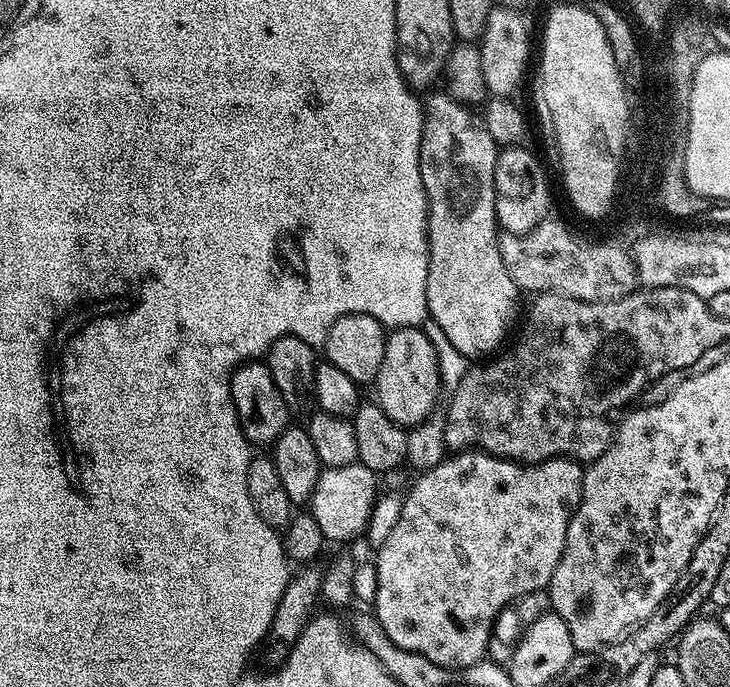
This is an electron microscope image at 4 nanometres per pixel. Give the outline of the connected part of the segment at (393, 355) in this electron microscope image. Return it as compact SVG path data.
M393 328L387 337L382 366L378 366L374 381L374 400L382 410L386 410L394 423L408 430L436 412L436 403L439 402L440 390L442 391L438 356L430 339L420 328Z

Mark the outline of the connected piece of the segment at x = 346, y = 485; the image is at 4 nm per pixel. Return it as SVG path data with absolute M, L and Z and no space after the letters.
M359 462L350 466L324 468L321 471L318 486L314 486L314 494L310 501L310 515L314 522L318 522L325 541L352 540L355 536L365 535L368 519L378 495L376 480L377 473L371 472L365 464Z

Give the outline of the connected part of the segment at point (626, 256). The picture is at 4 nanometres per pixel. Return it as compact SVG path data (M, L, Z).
M545 218L526 234L515 236L513 232L504 232L500 236L502 262L506 262L510 278L514 278L525 293L557 292L575 300L602 302L617 300L637 291L636 263L627 247L616 251L614 248L600 248L591 239L576 240L575 234L562 221L552 219Z

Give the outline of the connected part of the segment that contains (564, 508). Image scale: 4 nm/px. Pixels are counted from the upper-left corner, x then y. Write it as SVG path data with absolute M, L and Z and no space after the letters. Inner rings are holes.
M460 450L455 454L449 455L443 459L440 464L434 466L428 471L421 471L416 477L417 480L413 482L412 489L406 492L404 496L404 505L402 506L402 514L398 514L398 526L394 526L394 530L390 530L386 542L378 545L377 556L374 556L374 563L377 568L377 594L374 601L374 615L376 621L382 626L382 630L386 634L389 645L391 647L402 646L402 650L410 650L414 654L422 654L422 658L430 658L430 662L434 662L438 666L442 666L446 670L452 668L468 668L468 670L475 669L476 665L481 663L487 657L488 644L492 640L492 621L496 619L496 615L506 607L512 600L516 600L519 596L525 596L531 592L542 592L548 587L548 583L552 580L554 570L558 566L558 562L564 553L564 543L566 542L566 530L568 523L572 520L572 516L576 513L576 508L580 504L580 495L582 494L582 486L584 485L585 469L581 467L577 461L569 460L567 458L557 458L555 460L543 460L541 464L521 464L515 460L503 460L501 456L491 456L489 452L482 452L479 450Z

